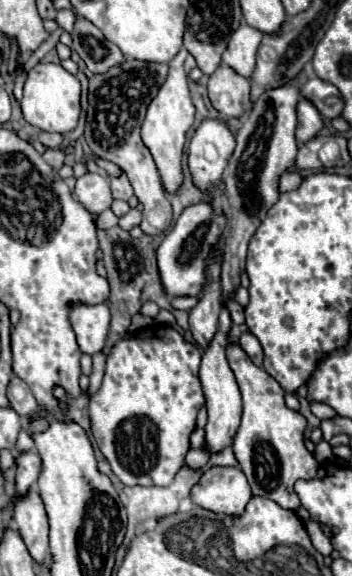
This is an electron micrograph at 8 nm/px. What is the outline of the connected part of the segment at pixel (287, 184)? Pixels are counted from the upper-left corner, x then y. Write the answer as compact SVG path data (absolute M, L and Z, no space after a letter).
M285 172L279 180L279 190L289 192L289 190L295 190L299 184L301 184L301 174L299 172Z

